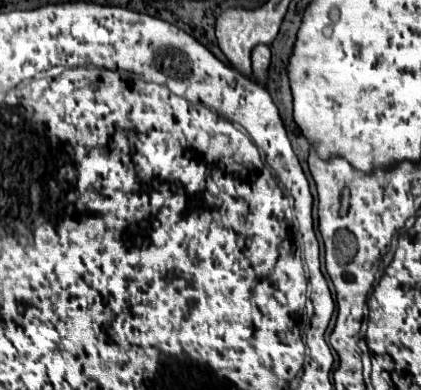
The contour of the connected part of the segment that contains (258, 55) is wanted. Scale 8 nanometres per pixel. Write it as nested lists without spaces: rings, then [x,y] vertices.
[[[259,44],[251,52],[252,72],[257,81],[265,84],[268,78],[268,71],[271,64],[271,51],[269,46]]]

